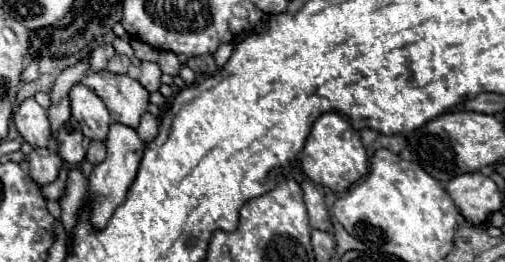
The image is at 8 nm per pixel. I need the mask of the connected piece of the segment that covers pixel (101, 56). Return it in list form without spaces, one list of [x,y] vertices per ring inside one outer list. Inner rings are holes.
[[[105,44],[105,46],[99,46],[91,52],[91,70],[93,72],[99,72],[107,66],[107,62],[115,56],[115,48],[111,44]]]

